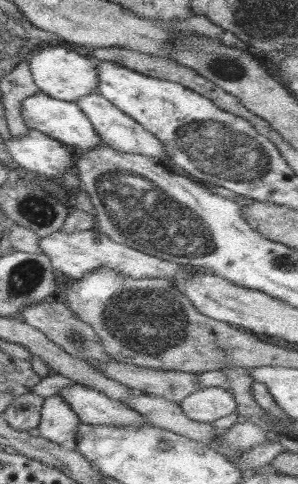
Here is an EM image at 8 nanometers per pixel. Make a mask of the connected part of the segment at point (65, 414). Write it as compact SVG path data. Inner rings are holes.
M60 395L46 398L41 411L40 435L61 445L71 445L81 420Z

